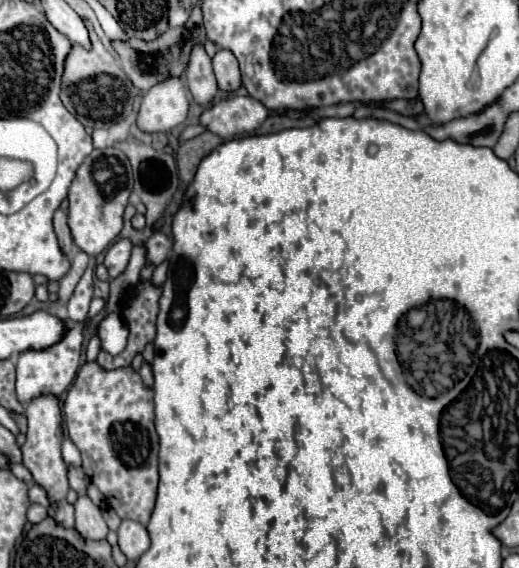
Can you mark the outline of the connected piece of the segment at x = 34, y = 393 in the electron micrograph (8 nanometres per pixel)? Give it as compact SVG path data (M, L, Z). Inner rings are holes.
M66 319L66 335L60 343L56 343L50 349L44 351L26 351L20 353L18 363L16 363L16 397L22 405L30 403L32 399L40 397L40 395L56 395L60 397L70 383L74 381L78 367L80 367L80 351L82 351L82 341L84 341L84 333L82 333L82 323L74 323L70 319Z

